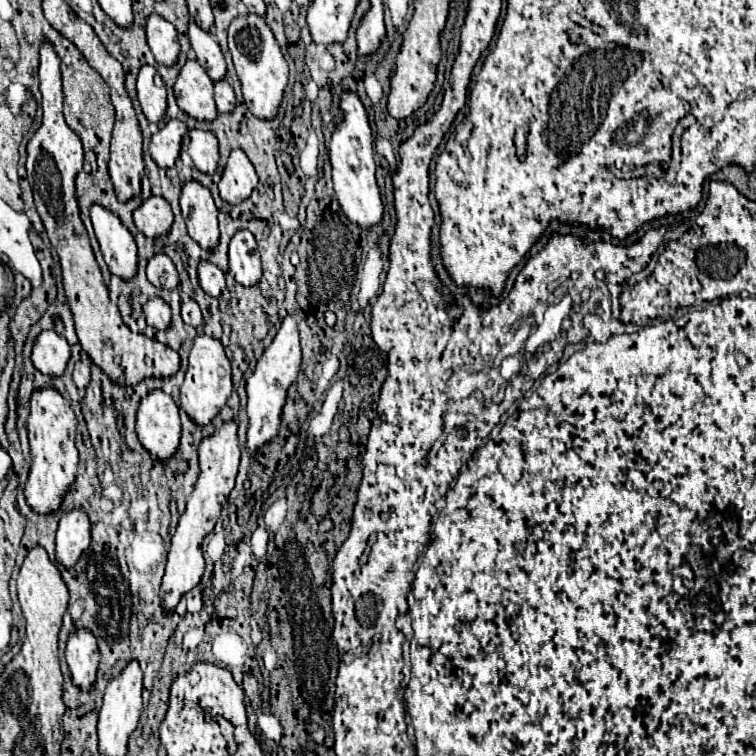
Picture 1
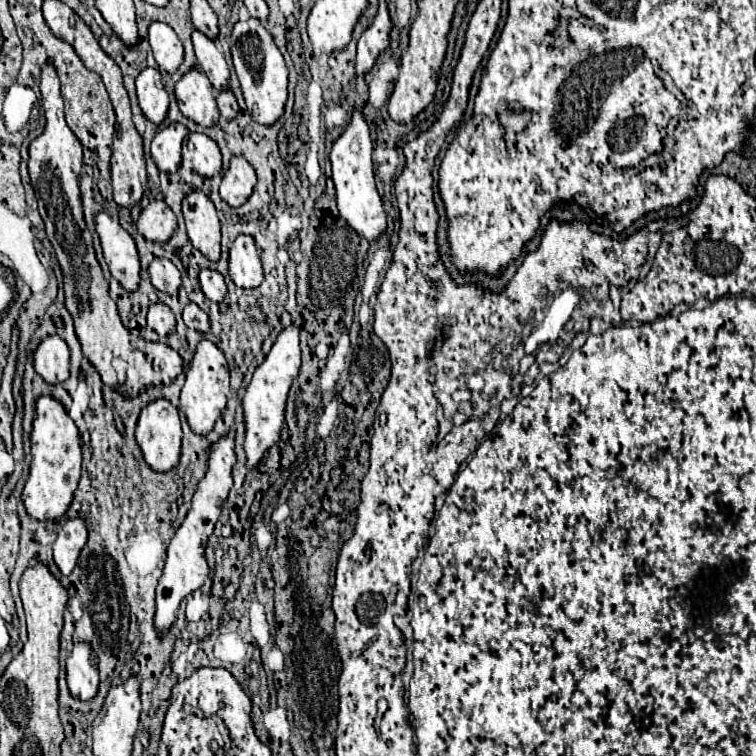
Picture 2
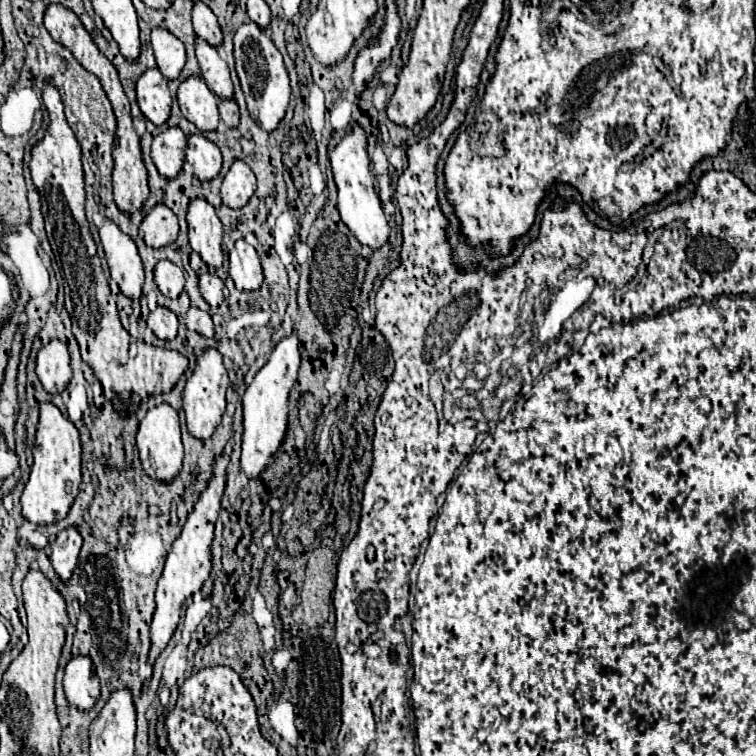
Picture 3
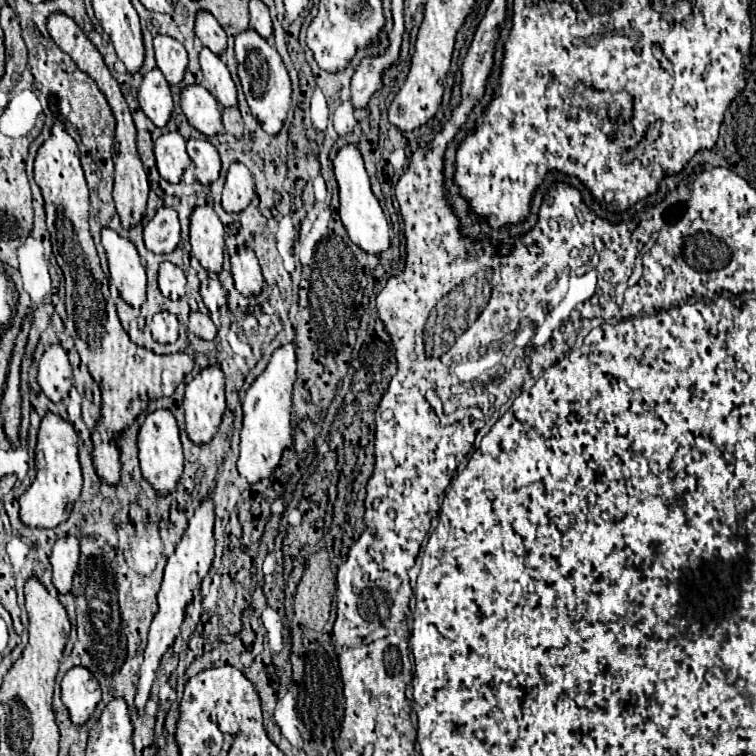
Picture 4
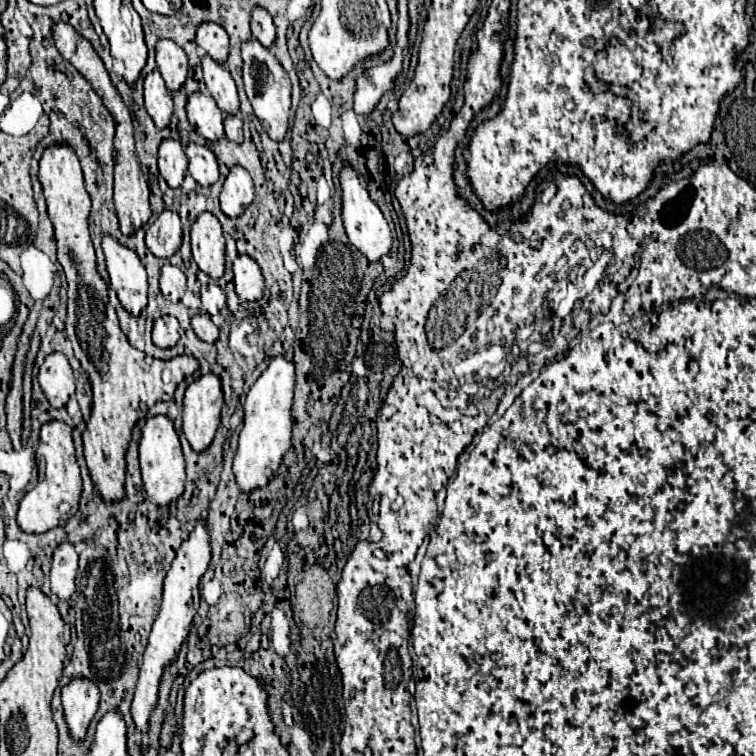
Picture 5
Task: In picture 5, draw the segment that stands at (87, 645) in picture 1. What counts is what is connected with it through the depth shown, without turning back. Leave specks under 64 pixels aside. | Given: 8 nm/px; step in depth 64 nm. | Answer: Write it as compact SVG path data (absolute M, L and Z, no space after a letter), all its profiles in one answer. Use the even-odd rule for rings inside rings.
M76 676L62 688L64 718L68 722L70 734L76 740L84 738L86 728L98 710L98 700L100 690L96 688L96 682L90 678Z

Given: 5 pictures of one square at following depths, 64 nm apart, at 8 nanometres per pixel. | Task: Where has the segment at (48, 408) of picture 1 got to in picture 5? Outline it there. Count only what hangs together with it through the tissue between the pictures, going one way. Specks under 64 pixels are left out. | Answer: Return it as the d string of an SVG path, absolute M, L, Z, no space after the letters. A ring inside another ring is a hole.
M52 420L40 430L40 444L36 450L36 466L38 466L38 484L24 494L18 510L18 526L24 532L46 532L56 526L64 526L70 516L78 510L78 500L82 494L82 476L76 464L72 428L64 422ZM64 504L64 508L62 508Z

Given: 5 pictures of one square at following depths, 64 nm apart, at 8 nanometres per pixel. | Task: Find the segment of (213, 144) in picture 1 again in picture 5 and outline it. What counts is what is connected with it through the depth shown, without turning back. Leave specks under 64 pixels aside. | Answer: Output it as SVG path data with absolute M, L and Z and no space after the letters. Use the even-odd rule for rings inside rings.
M190 142L186 146L186 156L188 156L188 164L190 164L188 172L192 174L192 178L198 184L210 186L218 180L218 160L210 148Z

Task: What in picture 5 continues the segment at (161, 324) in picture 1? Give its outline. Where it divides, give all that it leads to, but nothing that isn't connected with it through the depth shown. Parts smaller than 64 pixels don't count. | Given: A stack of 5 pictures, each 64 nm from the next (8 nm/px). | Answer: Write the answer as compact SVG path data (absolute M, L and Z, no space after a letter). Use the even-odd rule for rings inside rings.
M160 316L154 320L152 342L160 348L172 348L178 342L178 320L174 316Z

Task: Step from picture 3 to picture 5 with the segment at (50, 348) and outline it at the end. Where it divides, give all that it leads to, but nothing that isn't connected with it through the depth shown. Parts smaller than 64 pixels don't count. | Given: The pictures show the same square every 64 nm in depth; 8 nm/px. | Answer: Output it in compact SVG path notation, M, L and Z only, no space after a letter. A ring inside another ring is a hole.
M52 352L46 356L40 366L38 382L54 408L60 408L74 394L74 374L68 364L68 358L62 352Z

